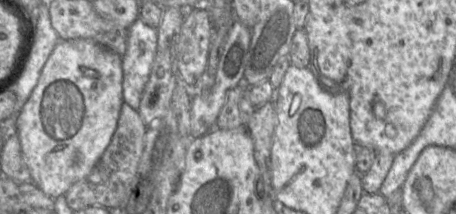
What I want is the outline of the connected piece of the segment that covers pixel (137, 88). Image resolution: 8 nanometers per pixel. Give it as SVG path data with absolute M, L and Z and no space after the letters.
M141 17L128 29L127 49L122 56L123 102L138 110L158 45L158 31L146 25Z

